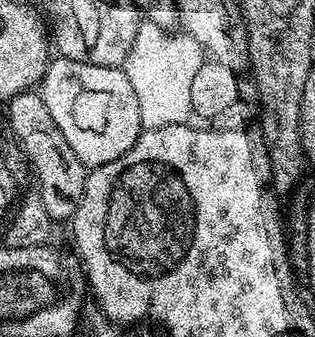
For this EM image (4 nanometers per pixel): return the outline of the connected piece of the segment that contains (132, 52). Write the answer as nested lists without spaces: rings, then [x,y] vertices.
[[[141,23],[140,29],[128,51],[126,71],[130,78],[130,86],[134,86],[134,95],[138,97],[138,110],[140,111],[141,129],[165,128],[166,126],[187,125],[188,116],[193,115],[190,102],[190,82],[194,82],[194,74],[198,74],[202,63],[202,49],[199,44],[192,41],[191,36],[179,34],[172,36],[171,31],[159,28],[157,24]]]

